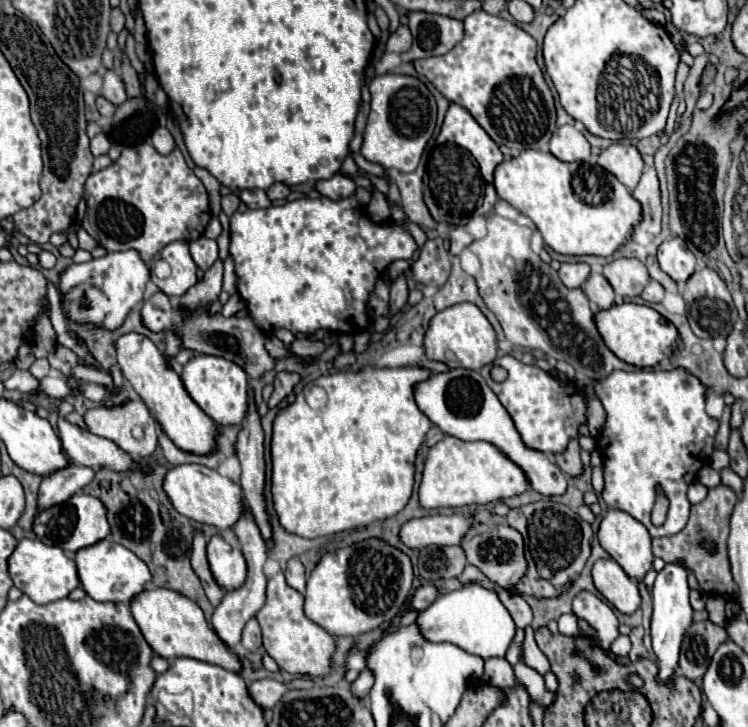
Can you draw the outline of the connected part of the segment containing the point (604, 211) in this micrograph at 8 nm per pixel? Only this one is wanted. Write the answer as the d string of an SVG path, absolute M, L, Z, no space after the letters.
M523 150L519 156L501 162L495 168L493 182L497 182L497 194L505 202L509 202L513 208L517 208L521 214L529 216L533 224L539 228L543 240L547 246L551 246L559 254L571 254L571 256L583 256L583 254L595 254L595 256L611 256L619 246L625 244L629 238L637 214L631 214L627 210L635 210L633 202L627 204L615 204L609 206L609 196L631 196L627 188L611 174L605 174L601 170L595 172L593 166L583 162L561 162L551 152L539 152L539 150Z

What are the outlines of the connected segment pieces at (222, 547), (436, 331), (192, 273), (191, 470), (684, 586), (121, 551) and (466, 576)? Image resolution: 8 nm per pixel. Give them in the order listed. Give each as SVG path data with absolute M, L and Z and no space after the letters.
M215 534L207 542L207 560L215 582L219 582L223 590L235 590L245 582L247 576L245 558L241 550L229 544L223 536Z
M465 302L459 306L449 306L447 310L441 310L431 318L423 338L423 348L425 358L429 360L445 362L451 368L479 370L497 358L497 336L489 320L481 314L481 310L475 304Z
M171 242L165 246L157 258L163 258L171 266L169 278L157 278L151 270L151 280L163 290L167 296L183 296L197 282L197 266L189 254L187 242Z
M179 464L167 470L163 478L163 490L179 514L185 514L201 524L213 524L221 532L233 528L235 522L239 520L239 514L243 512L241 486L221 476L217 470L211 470L201 464Z
M683 562L665 564L665 568L661 572L657 572L657 578L653 584L651 640L653 640L653 650L655 650L655 656L659 662L659 680L661 682L669 682L671 674L675 672L683 634L685 634L687 626L691 626L691 622L693 622L693 608L689 604L687 574L689 574L689 568L683 566Z
M111 540L95 542L95 546L85 546L83 550L75 552L75 564L77 574L81 580L81 588L99 602L129 602L135 594L139 594L145 586L145 582L151 580L147 564L137 558L131 550L125 546L119 546Z
M465 566L465 570L463 570L463 574L459 576L459 580L465 582L465 584L467 584L467 582L477 582L477 584L493 590L493 584L491 584L491 582L483 576L483 572L481 572L479 568L475 568L475 566Z

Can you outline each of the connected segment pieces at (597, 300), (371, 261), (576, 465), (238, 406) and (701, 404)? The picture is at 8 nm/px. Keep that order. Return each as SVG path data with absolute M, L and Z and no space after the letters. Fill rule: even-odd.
M599 272L589 274L587 282L583 284L583 292L587 294L589 302L599 310L607 310L609 306L615 304L615 292L613 292L611 284L607 282L607 278Z
M359 188L355 196L335 202L325 196L317 200L305 198L265 210L235 212L229 218L229 254L235 264L237 292L243 298L251 320L263 332L269 332L271 328L287 328L301 334L311 334L315 330L359 334L367 330L367 298L375 286L375 280L389 262L399 258L409 260L417 250L415 240L403 224L373 224L367 214L359 210L361 206L367 206L369 200L371 194L365 188Z
M571 438L567 450L563 454L555 454L555 464L569 476L579 476L583 470L581 458L579 458L579 442L575 438Z
M207 354L193 356L181 374L181 380L185 384L185 390L189 396L197 402L197 406L217 424L229 426L229 424L241 424L247 412L247 374L241 366L235 366L235 362L227 362L225 358L215 358Z
M683 368L675 370L615 370L605 380L595 382L595 394L601 400L607 420L597 438L597 450L603 460L605 468L605 486L603 486L603 500L609 508L625 510L639 522L643 522L653 538L671 536L683 530L689 518L689 500L687 488L697 478L697 472L709 462L713 452L715 434L719 428L719 420L707 416L705 412L705 398L707 386L693 374ZM657 490L661 490L669 500L669 512L663 526L651 524L651 510L657 498Z

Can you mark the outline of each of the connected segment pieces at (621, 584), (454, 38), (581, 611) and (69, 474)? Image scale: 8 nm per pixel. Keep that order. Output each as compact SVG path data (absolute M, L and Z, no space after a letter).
M611 558L597 560L593 566L593 582L597 590L623 614L633 614L641 604L637 582Z
M409 12L409 28L413 46L405 54L409 60L447 54L457 42L463 40L463 22L427 12Z
M579 592L575 598L573 598L573 612L587 620L593 628L595 628L595 642L603 648L603 650L609 650L611 642L619 636L617 632L617 618L613 614L613 610L601 600L597 598L595 594L591 592Z
M65 466L63 470L55 470L51 478L43 478L39 488L39 504L43 508L67 502L75 492L79 492L85 484L91 482L95 476L95 470L89 466Z

